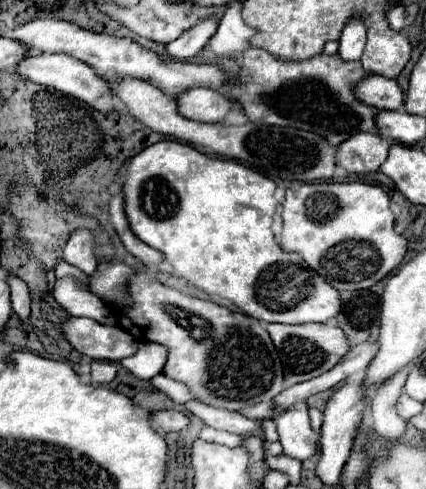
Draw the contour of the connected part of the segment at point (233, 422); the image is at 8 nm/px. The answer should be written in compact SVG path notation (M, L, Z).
M197 400L185 402L183 406L185 406L187 412L197 416L203 424L217 428L217 430L227 430L227 432L233 432L233 434L247 434L247 432L253 432L257 428L255 420L249 420L249 418L237 414L237 412L213 408L209 404L203 404L203 402L197 402Z

